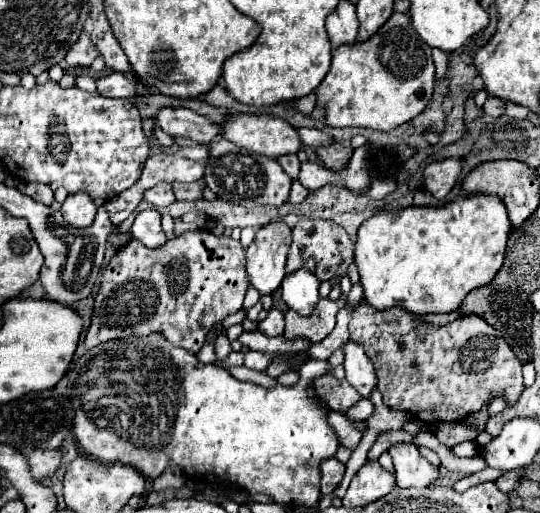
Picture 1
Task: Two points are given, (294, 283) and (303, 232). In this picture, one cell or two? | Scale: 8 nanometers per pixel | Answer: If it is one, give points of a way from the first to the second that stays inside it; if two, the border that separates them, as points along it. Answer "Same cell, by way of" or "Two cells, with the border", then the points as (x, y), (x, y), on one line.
Two cells, with the border (287, 274), (296, 271), (300, 267), (305, 267), (318, 277), (319, 282)

